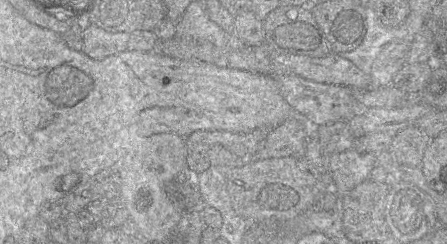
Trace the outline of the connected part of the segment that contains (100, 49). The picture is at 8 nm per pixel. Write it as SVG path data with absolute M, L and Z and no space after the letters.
M89 24L83 30L82 52L94 60L103 60L108 56L128 49L130 34L127 32L110 33Z

